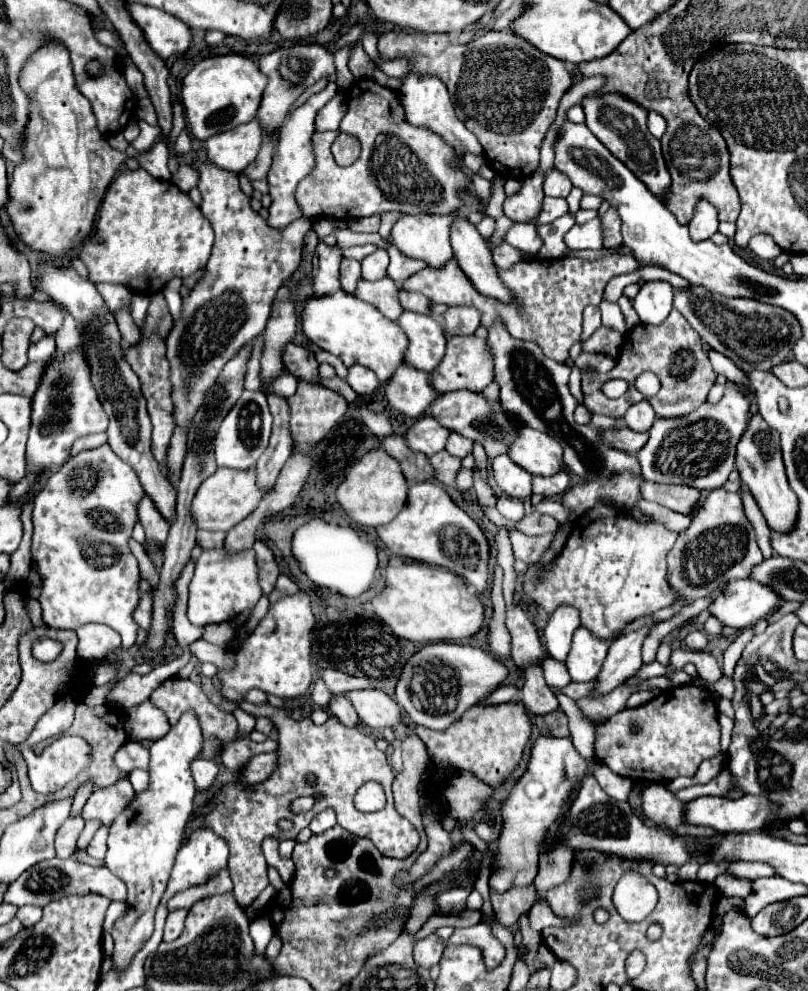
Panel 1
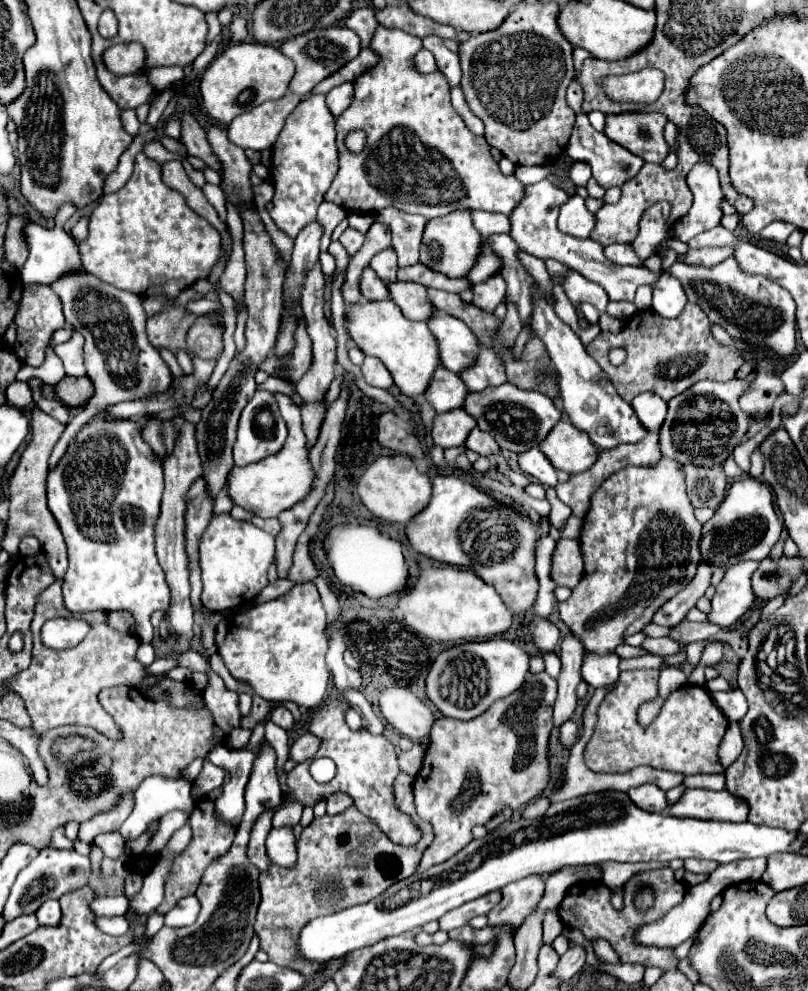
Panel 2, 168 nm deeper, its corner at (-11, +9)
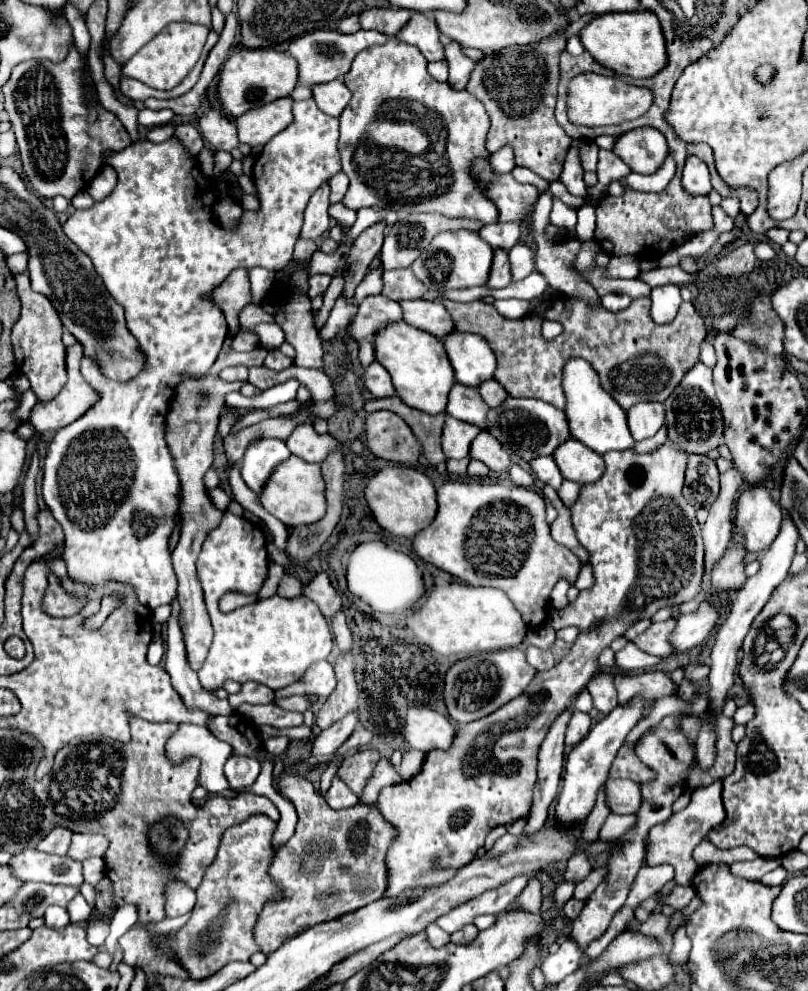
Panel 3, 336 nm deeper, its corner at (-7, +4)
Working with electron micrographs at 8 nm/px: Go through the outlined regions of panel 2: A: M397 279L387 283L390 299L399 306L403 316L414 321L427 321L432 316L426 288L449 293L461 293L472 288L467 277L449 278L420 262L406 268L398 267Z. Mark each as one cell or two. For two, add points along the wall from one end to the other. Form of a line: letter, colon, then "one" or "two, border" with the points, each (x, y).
A: two, border (398, 280), (414, 281), (426, 287)

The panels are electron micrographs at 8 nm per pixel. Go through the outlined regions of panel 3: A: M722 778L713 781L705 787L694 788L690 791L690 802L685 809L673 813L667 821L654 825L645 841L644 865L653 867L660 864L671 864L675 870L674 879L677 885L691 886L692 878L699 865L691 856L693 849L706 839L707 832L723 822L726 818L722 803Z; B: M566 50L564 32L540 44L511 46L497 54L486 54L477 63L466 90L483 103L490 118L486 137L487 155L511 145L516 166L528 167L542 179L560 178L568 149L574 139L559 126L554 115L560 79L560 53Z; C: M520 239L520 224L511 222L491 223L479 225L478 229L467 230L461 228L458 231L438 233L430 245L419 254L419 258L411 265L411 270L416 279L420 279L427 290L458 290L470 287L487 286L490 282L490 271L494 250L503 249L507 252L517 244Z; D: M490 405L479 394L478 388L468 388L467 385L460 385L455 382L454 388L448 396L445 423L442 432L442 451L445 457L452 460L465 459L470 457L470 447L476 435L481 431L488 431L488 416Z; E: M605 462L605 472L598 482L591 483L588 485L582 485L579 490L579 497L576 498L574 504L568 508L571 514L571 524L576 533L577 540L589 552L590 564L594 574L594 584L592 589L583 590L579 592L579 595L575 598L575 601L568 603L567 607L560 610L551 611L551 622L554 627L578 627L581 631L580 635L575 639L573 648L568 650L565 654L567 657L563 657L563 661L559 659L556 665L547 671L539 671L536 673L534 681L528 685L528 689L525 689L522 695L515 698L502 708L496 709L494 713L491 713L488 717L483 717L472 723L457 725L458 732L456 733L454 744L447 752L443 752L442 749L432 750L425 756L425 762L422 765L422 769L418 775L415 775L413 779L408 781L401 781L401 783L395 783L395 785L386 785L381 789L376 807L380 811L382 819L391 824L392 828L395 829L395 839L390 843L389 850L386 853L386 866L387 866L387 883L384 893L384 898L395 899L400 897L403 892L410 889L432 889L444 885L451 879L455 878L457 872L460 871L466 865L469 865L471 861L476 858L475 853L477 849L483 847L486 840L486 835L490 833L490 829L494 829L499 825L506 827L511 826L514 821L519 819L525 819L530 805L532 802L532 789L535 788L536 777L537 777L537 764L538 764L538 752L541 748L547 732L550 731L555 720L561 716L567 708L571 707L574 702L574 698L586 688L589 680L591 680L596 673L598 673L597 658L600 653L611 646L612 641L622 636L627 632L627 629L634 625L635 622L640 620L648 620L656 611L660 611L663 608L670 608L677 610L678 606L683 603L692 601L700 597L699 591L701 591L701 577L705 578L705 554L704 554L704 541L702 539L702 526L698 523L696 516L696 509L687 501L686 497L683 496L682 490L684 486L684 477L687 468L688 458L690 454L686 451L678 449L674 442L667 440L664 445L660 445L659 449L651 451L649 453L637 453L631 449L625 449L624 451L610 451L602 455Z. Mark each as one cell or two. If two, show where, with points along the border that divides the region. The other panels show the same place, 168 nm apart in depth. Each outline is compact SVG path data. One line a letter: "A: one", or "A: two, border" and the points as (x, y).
A: one
B: one
C: two, border (477, 230), (477, 233), (493, 250)
D: two, border (446, 415), (449, 414), (465, 422), (470, 422), (481, 430)
E: one

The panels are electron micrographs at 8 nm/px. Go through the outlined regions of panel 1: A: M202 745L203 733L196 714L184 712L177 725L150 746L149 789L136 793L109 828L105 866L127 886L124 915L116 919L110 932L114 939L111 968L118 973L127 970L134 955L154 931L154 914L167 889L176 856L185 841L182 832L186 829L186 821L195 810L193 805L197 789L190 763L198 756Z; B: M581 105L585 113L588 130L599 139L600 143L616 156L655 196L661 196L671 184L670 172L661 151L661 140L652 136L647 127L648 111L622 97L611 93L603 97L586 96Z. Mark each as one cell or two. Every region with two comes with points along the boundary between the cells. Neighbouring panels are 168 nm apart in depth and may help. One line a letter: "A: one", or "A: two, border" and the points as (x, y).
A: one
B: one

